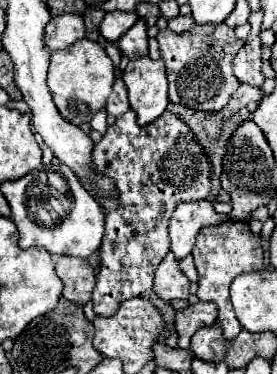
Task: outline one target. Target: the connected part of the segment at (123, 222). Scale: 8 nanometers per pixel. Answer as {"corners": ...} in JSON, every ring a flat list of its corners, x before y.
{"corners":[[128,110,126,114,118,116,112,126,108,126,102,140,92,150,92,164,100,168,106,176,112,176,112,184,116,184,116,200,98,200,106,214,106,232,100,246,100,268,96,274,96,286,92,292,94,312,100,316,112,316,118,306,134,296,142,296,152,290,154,284,154,270,162,262,162,258,170,250,168,240,168,220,176,204,204,200,210,196,212,188,212,164,208,160,206,150,196,140,190,126,180,120,172,112,164,112,156,122,140,126,136,120,136,112]]}

